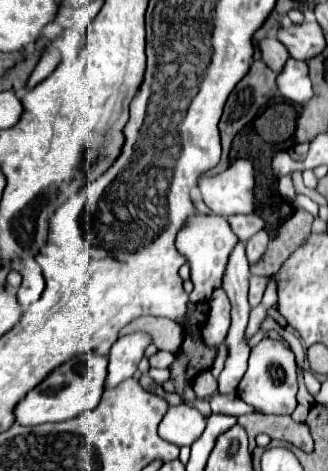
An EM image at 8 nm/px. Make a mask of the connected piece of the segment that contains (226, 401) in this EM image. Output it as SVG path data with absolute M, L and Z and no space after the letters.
M216 393L216 395L212 395L212 413L240 417L246 413L254 413L254 409L248 403L244 403L242 399L236 399L236 395Z

